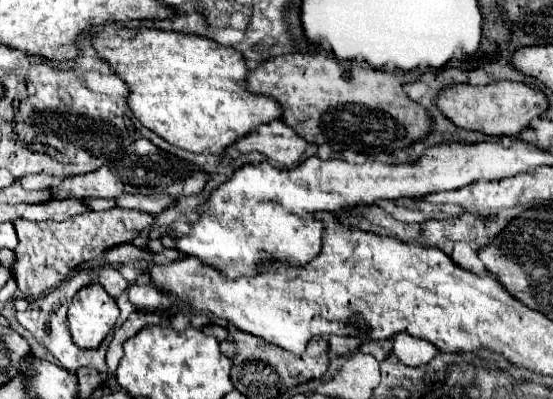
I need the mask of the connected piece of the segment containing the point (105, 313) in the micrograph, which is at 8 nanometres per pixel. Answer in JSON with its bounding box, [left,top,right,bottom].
[68,284,120,348]

